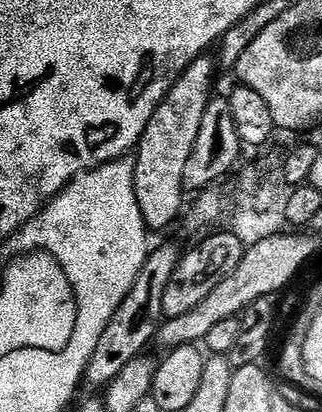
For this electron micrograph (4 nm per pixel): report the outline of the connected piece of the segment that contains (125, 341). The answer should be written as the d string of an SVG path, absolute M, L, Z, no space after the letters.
M158 245L146 254L146 262L136 279L136 283L130 288L130 294L122 300L120 306L114 313L114 318L108 323L104 335L100 335L100 343L96 343L96 351L86 364L85 384L109 385L128 363L132 363L134 357L143 352L142 347L155 336L156 330L163 320L162 296L164 287L172 275L172 271L182 262L182 253L174 245Z

